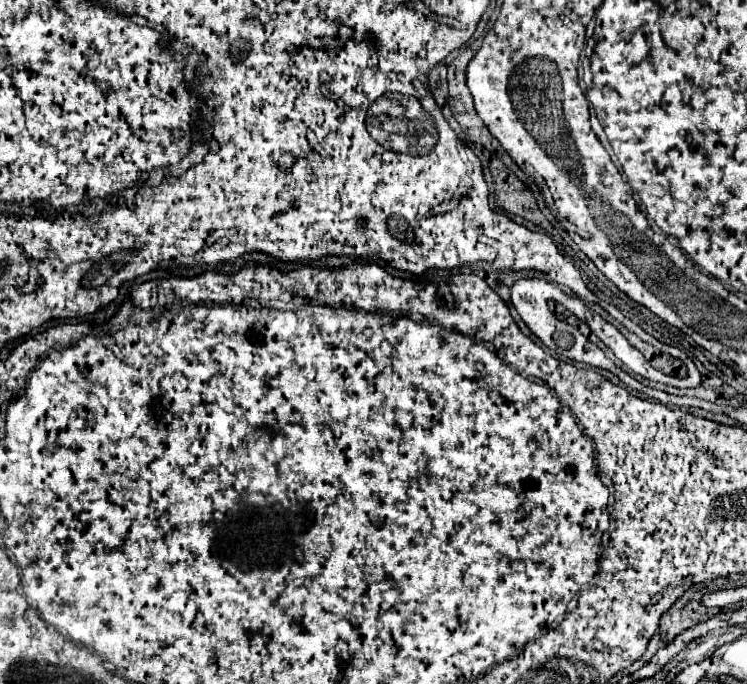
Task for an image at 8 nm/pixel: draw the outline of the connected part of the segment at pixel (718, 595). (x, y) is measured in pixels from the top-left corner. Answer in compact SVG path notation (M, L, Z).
M721 589L715 593L707 593L701 599L703 607L725 607L731 605L731 589Z

